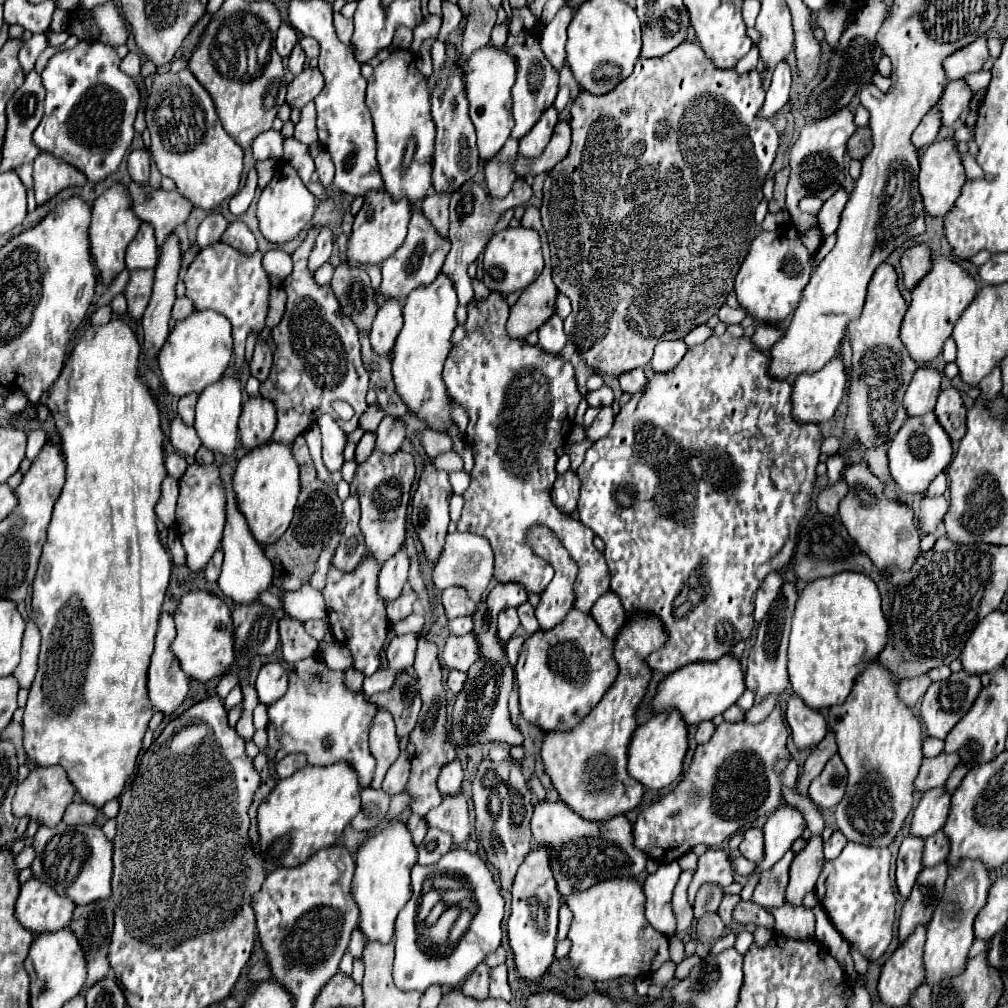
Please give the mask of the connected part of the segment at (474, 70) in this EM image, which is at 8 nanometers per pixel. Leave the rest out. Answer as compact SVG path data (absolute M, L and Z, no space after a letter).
M487 45L483 49L477 49L467 59L465 85L469 99L469 115L477 131L477 145L481 159L495 157L495 153L501 151L501 147L511 135L511 129L515 125L515 119L511 115L511 89L515 85L515 75L517 75L515 61L511 55L507 55L505 49Z

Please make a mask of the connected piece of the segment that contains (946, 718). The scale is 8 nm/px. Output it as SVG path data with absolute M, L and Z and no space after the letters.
M951 673L943 683L933 683L921 699L921 719L931 737L945 741L949 731L969 711L981 691L979 675Z

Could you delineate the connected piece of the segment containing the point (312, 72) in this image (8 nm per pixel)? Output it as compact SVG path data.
M305 67L301 75L297 75L287 87L287 103L291 107L303 107L305 103L313 101L323 91L323 75L319 69Z

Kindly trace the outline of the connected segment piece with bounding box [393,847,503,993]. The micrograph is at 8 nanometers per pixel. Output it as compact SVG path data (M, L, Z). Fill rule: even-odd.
M451 849L445 853L435 865L415 865L411 871L411 885L413 885L413 895L409 903L401 909L395 921L395 965L393 965L393 979L395 985L403 991L425 991L429 985L447 985L447 987L457 987L481 961L485 961L499 945L501 945L501 919L503 919L503 897L499 891L499 885L495 883L491 871L487 869L485 861L479 855L469 853L467 849ZM435 873L447 873L455 877L463 877L471 889L473 889L473 899L477 905L477 911L471 919L469 929L463 933L459 943L453 947L449 955L427 955L419 949L417 943L417 929L415 929L415 919L417 919L417 903L421 897L421 887L423 881Z

